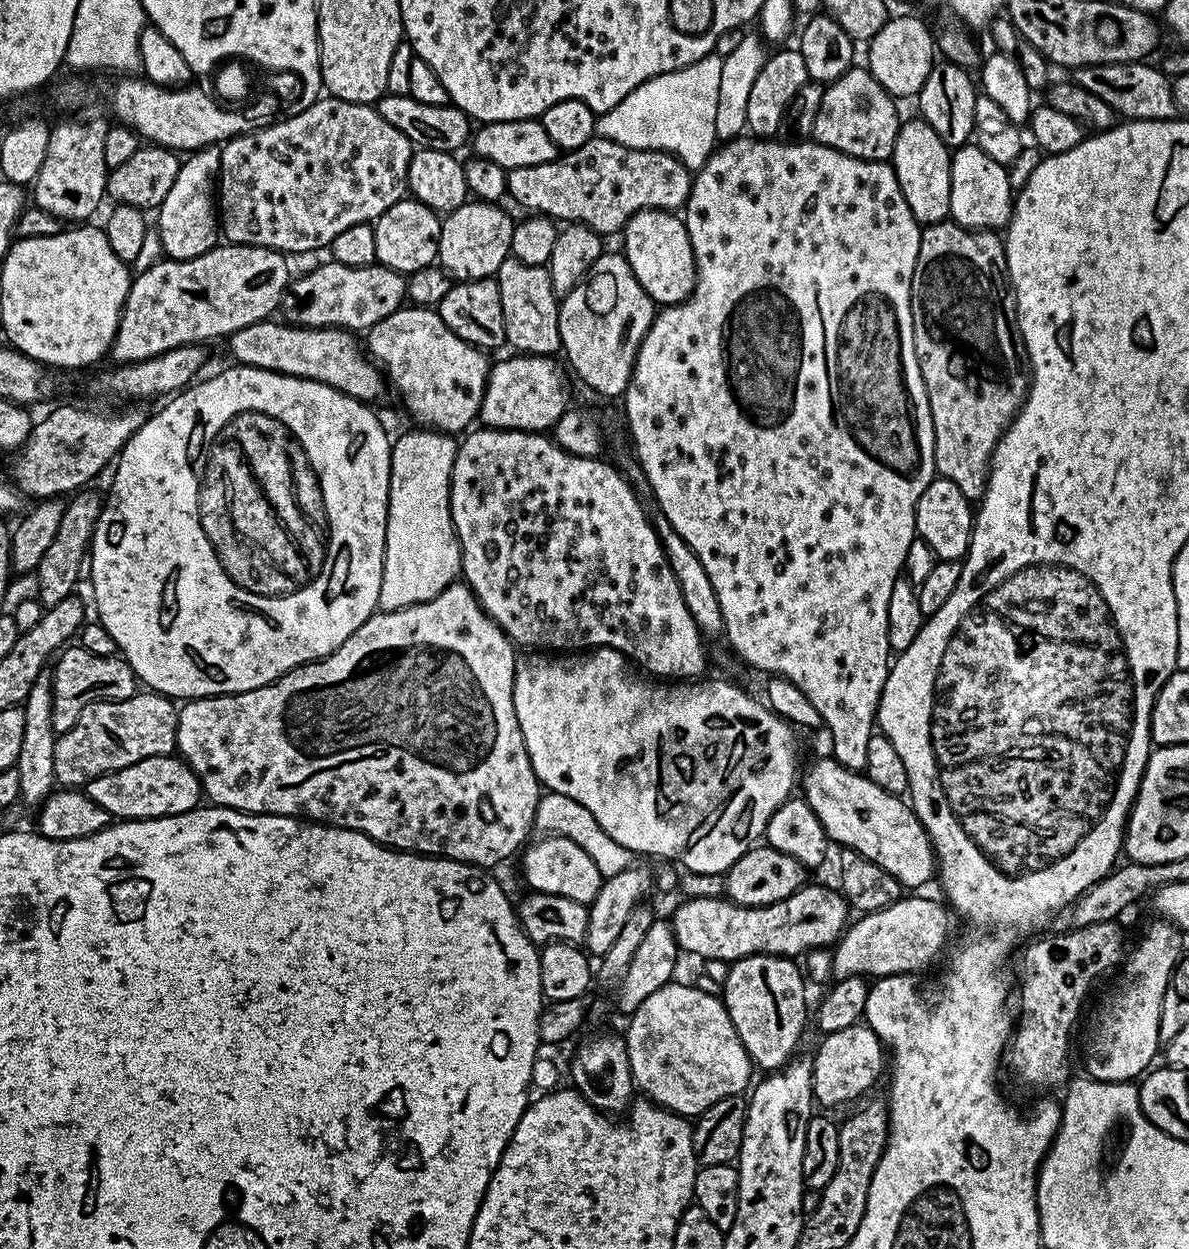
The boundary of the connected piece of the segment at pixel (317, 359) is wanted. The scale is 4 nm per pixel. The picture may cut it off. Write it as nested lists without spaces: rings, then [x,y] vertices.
[[[269,318],[259,320],[242,330],[233,332],[227,337],[226,344],[232,351],[232,356],[237,365],[246,368],[265,368],[271,372],[280,372],[284,376],[301,376],[304,380],[313,380],[329,384],[331,388],[344,392],[347,396],[354,397],[355,400],[373,402],[384,392],[386,380],[381,369],[362,351],[362,344],[355,340],[351,331],[342,328],[301,328],[295,324],[279,322],[275,324],[275,319]]]

